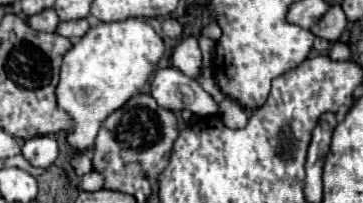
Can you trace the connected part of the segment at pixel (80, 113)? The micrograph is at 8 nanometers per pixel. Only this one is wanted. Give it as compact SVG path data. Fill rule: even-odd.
M143 19L99 23L97 27L91 27L77 43L73 43L63 57L59 85L55 91L57 107L71 119L71 129L67 131L71 157L93 149L101 123L135 93L139 93L161 57L163 39Z

